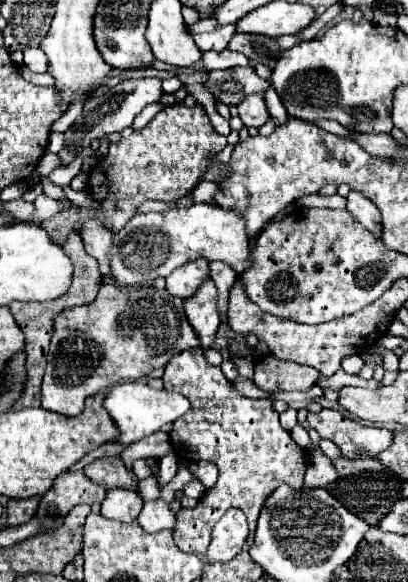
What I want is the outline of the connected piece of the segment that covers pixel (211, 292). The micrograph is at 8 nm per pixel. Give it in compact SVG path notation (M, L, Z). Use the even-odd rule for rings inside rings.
M207 278L201 288L185 300L185 314L201 338L201 348L211 348L215 332L221 324L221 316L217 310L217 288L211 278Z

